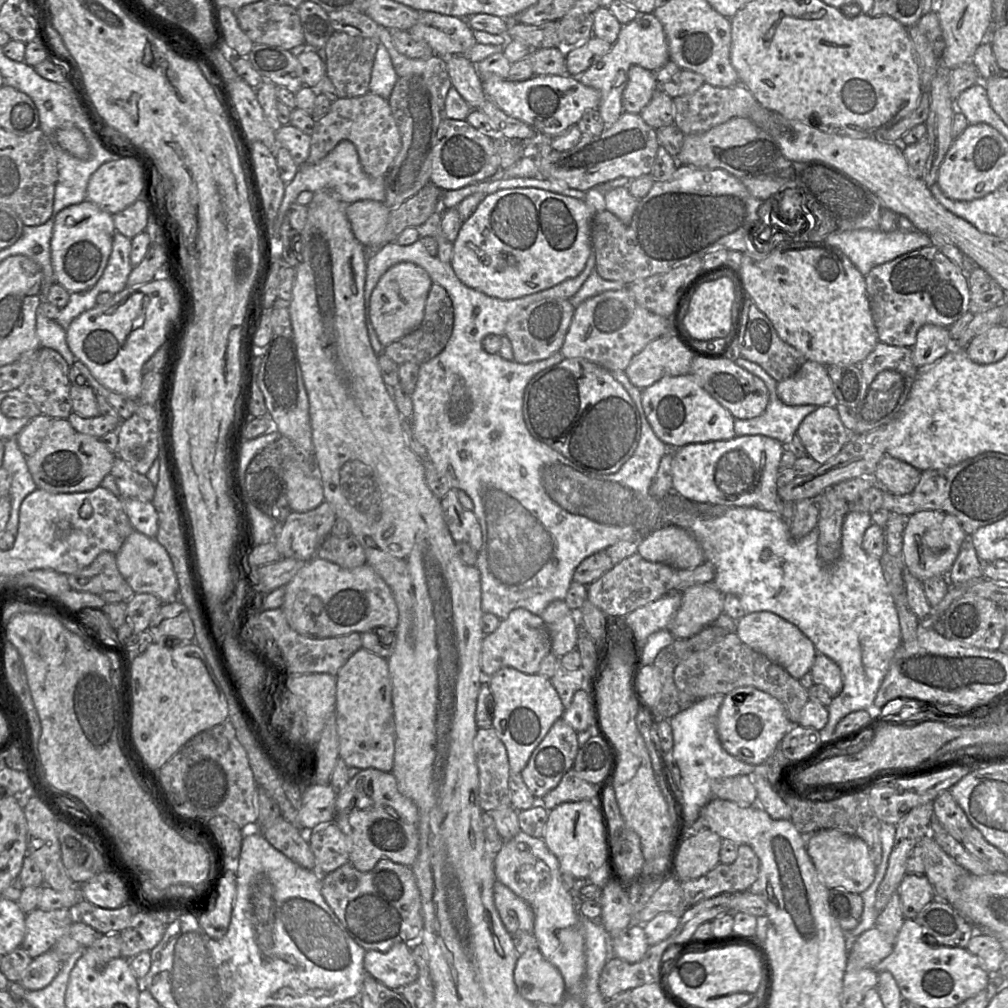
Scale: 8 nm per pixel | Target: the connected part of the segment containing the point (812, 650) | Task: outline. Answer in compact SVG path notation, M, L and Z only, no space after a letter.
M769 611L746 613L737 622L736 633L743 643L782 666L798 680L811 670L818 653L812 641L799 628Z

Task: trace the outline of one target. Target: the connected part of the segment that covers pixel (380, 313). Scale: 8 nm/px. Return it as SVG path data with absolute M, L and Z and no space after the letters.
M411 262L398 263L381 276L371 294L369 317L384 347L411 333L421 324L432 284L427 271Z

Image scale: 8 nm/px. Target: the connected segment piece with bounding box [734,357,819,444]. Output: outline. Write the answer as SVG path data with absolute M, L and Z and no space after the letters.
M743 357L737 358L735 363L759 377L769 392L769 402L766 410L752 419L735 419L734 430L736 436L763 435L776 439L782 444L788 443L796 434L803 419L814 412L819 406L799 405L788 406L777 396L778 382L772 378L761 366Z

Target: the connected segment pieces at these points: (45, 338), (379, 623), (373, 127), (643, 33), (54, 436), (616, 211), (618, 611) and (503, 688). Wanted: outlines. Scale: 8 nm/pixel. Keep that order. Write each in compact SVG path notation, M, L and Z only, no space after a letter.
M38 306L36 313L36 333L41 347L54 349L65 359L69 366L73 366L76 357L70 350L66 340L66 330L56 320L44 316Z
M316 555L285 586L281 609L293 630L316 638L364 633L376 628L395 630L399 618L390 587L371 566L343 568Z
M368 91L363 96L338 98L331 102L329 112L316 121L310 136L311 146L306 164L316 164L341 141L348 140L357 149L363 170L371 177L384 177L399 153L402 141L388 100Z
M638 13L635 19L622 25L611 49L575 78L600 92L601 100L597 109L606 127L615 123L623 113L621 96L627 84L630 67L637 65L649 71L656 71L668 60L670 60L669 46L662 24L653 13Z
M54 418L41 446L34 454L28 456L26 461L37 487L50 493L78 493L98 488L104 477L110 474L115 458L116 454L110 451L99 438L76 431L68 419Z
M619 177L592 188L604 194L606 210L618 217L624 224L629 224L639 200L632 196L627 185L632 179Z
M634 534L604 550L616 565L587 586L587 599L609 619L623 618L635 609L675 590L679 584L679 571L685 570L642 558L637 549L643 537L642 534Z
M503 667L489 677L493 697L492 727L505 745L510 773L521 773L532 752L565 709L550 679Z

